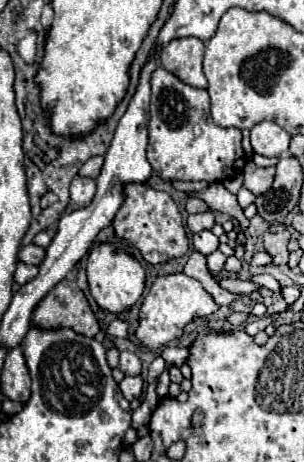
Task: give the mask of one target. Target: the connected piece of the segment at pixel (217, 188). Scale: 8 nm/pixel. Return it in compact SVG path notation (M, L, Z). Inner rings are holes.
M214 182L214 184L210 184L210 186L208 186L208 188L204 188L204 190L190 192L188 196L194 196L194 198L204 200L212 211L226 213L229 216L236 218L238 222L240 222L242 232L246 230L248 220L246 220L246 216L242 214L240 206L238 206L236 195L230 194L230 192L224 188L224 184Z

